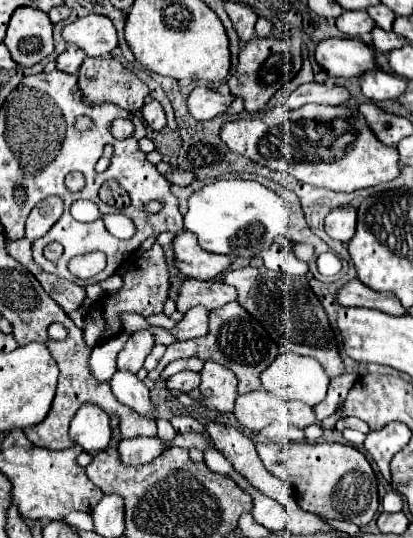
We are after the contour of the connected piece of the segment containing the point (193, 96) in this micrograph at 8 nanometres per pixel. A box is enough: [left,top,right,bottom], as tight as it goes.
[187,87,233,121]

